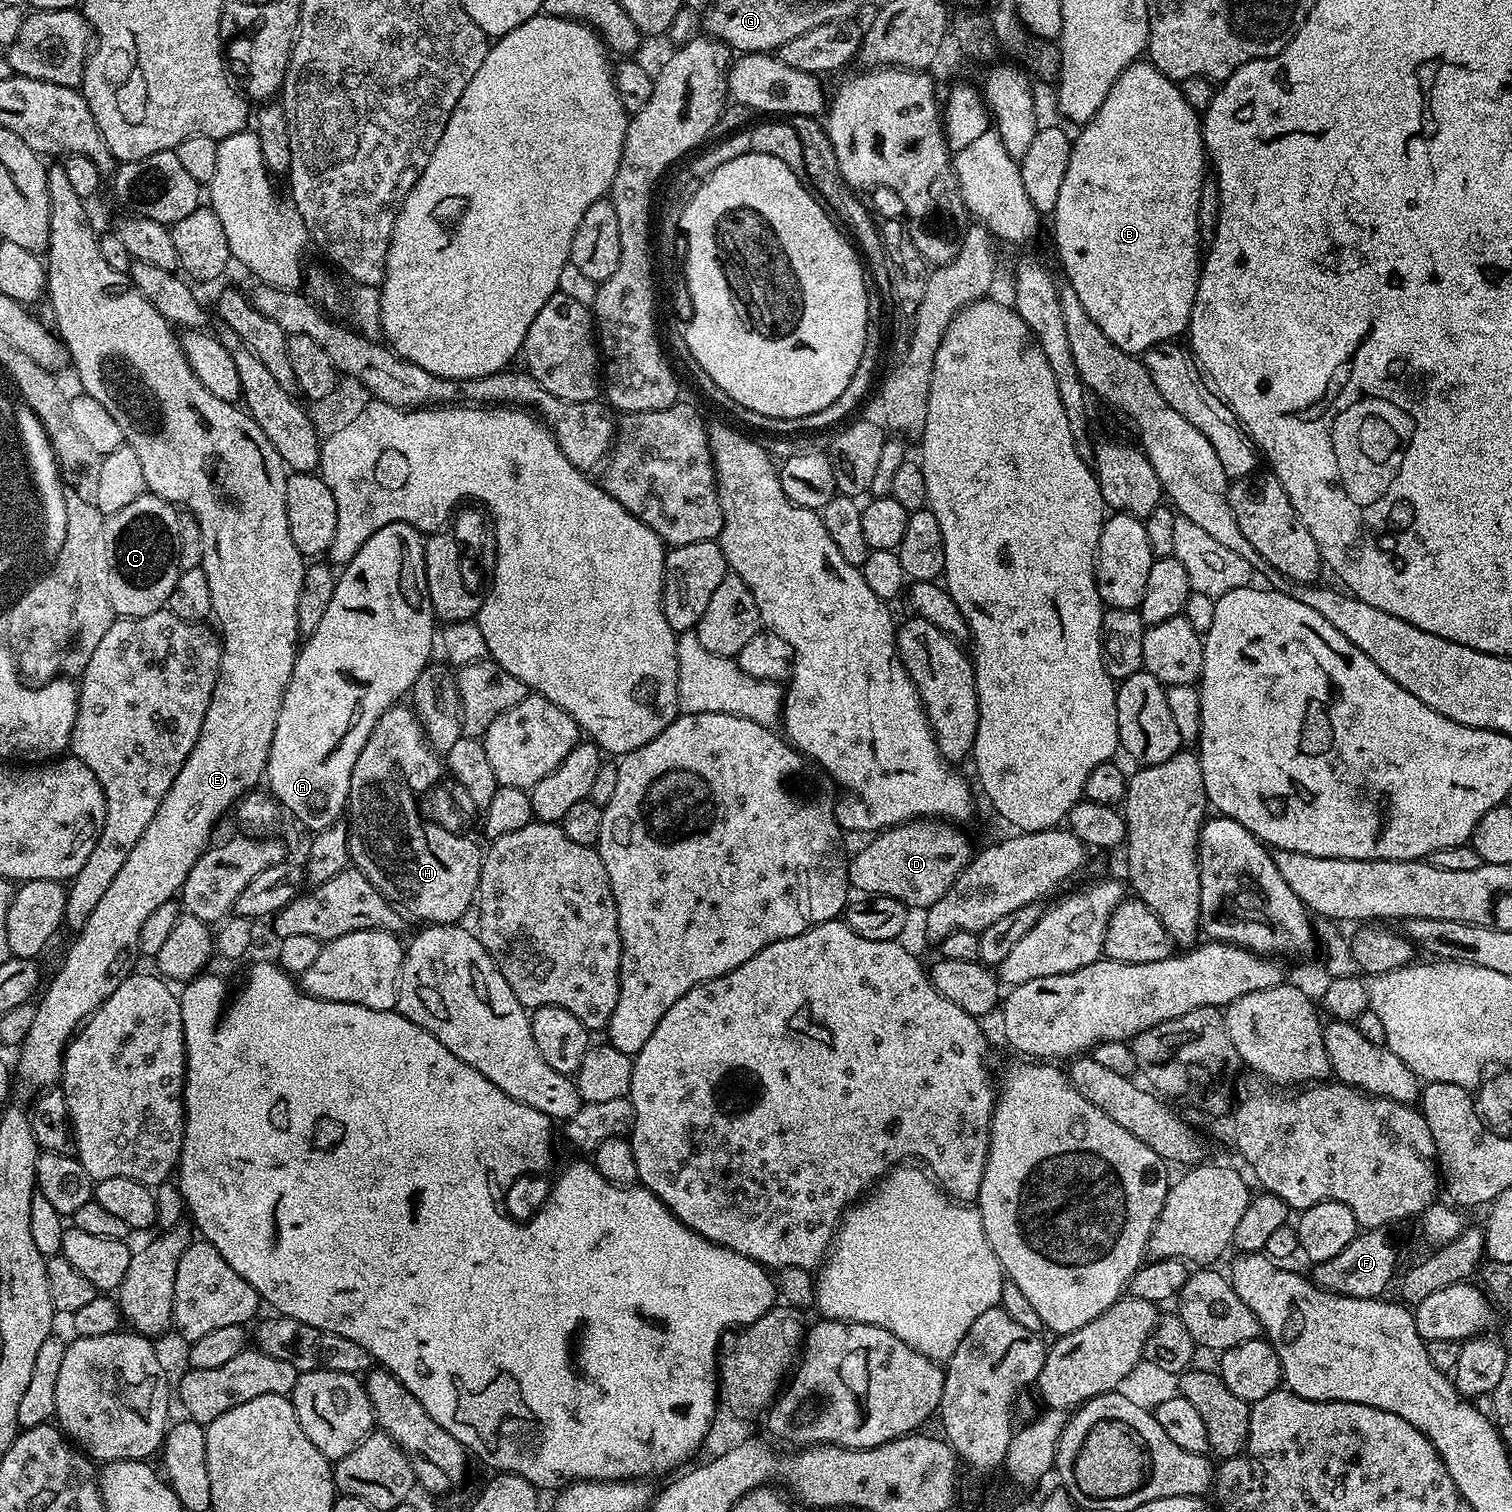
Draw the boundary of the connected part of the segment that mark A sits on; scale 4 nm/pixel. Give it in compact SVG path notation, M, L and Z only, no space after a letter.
M387 524L382 526L382 530L370 534L370 538L362 542L362 546L356 551L352 561L343 565L342 571L337 575L334 598L330 598L330 606L326 606L326 614L322 614L322 622L318 622L318 630L314 630L311 636L299 645L292 677L282 698L282 710L278 714L274 742L270 746L266 784L269 784L267 787L281 809L285 813L293 812L306 827L312 828L313 833L332 826L345 815L350 790L350 774L354 770L354 762L358 762L358 754L362 754L362 746L366 746L366 738L370 738L378 718L382 718L382 714L386 714L388 708L399 705L403 701L400 700L403 696L405 699L411 693L418 674L433 659L432 644L434 648L434 641L438 636L438 621L433 613L430 594L426 586L424 546L425 541L421 533L411 528L409 524Z

